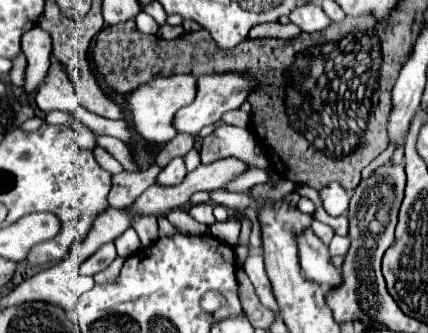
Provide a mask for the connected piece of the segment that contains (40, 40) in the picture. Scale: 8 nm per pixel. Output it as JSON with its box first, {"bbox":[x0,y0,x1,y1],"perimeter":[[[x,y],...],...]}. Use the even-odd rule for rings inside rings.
{"bbox":[21,26,51,94],"perimeter":[[[41,26],[31,28],[21,38],[21,48],[23,48],[23,54],[27,58],[25,92],[33,94],[45,82],[45,76],[47,76],[47,70],[49,70],[49,58],[51,58],[49,32],[45,32]]]}

